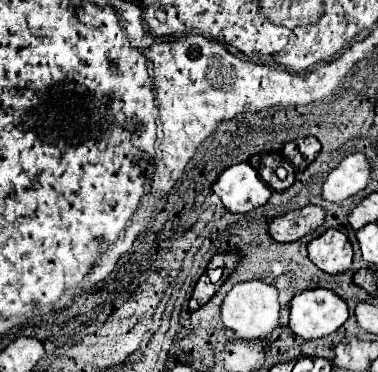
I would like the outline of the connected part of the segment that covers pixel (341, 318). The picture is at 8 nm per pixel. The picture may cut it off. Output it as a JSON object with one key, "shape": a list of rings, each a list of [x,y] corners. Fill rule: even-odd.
{"shape":[[[309,289],[291,299],[289,327],[303,339],[335,333],[349,319],[349,305],[331,289]]]}

